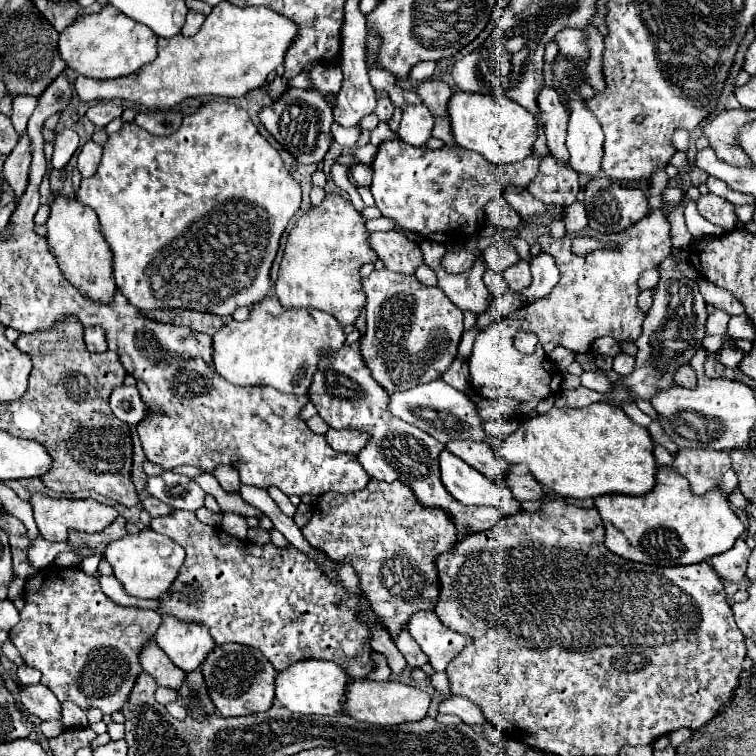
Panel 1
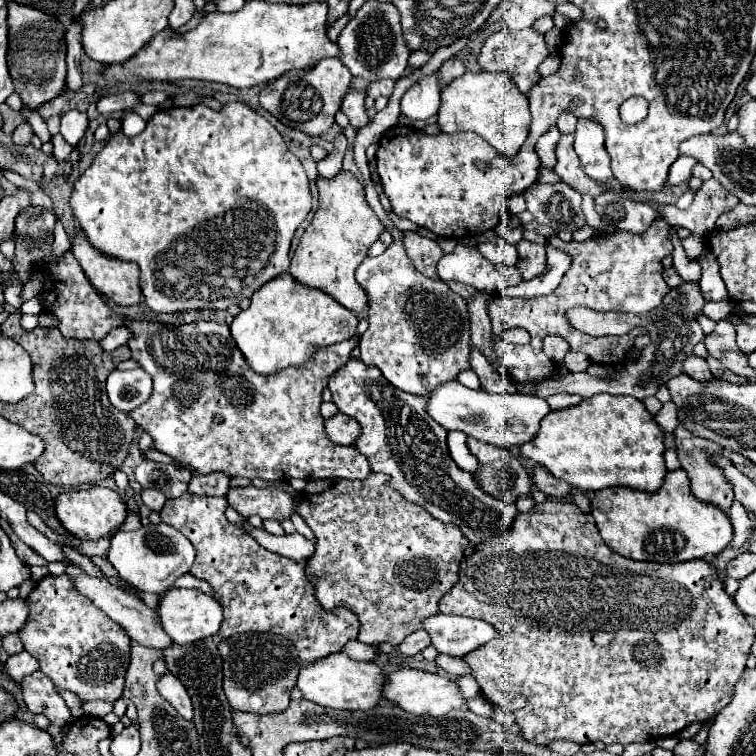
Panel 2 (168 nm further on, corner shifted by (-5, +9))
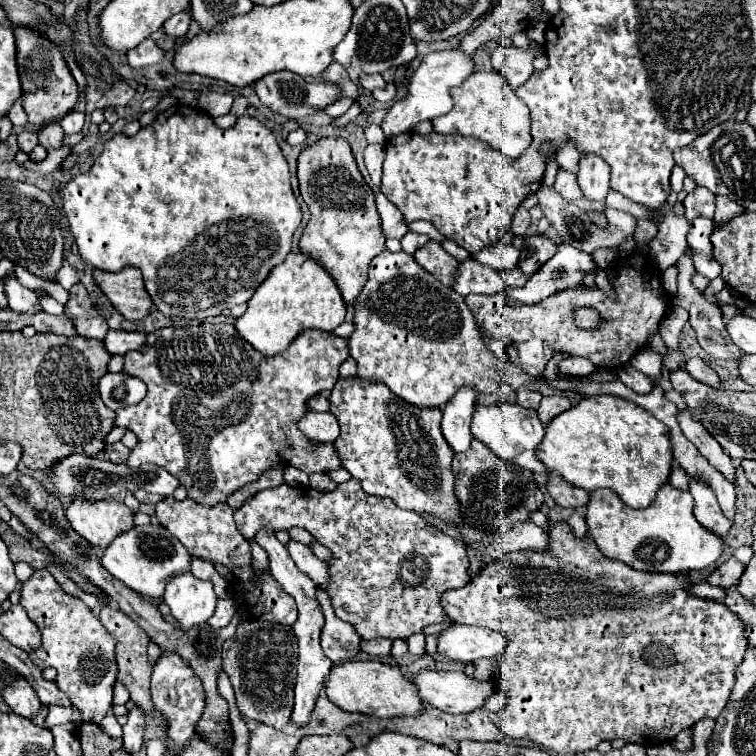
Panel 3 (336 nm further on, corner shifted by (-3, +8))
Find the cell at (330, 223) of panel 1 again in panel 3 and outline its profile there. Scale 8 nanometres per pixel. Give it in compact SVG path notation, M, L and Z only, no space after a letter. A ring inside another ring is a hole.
M341 136L319 138L307 146L297 160L297 178L301 198L311 214L299 248L329 270L343 300L353 304L367 282L369 262L385 250L385 236L375 208L375 194L363 180L349 142Z

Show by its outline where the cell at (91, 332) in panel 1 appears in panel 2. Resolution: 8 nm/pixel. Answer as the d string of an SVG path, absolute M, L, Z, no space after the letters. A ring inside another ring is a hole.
M117 327L117 329L111 329L111 331L99 341L99 345L101 345L103 349L107 349L107 351L113 351L113 349L125 345L127 339L129 339L129 335L131 335L129 329L125 329L125 327Z

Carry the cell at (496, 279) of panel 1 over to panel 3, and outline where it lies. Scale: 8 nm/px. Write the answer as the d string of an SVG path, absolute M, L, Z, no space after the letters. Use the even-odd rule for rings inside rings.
M513 268L513 270L503 270L501 272L501 276L505 278L505 282L507 282L507 286L523 286L525 282L527 282L527 276L519 270L519 268Z

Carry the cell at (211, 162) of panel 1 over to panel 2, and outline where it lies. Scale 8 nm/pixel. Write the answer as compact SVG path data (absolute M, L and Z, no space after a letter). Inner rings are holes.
M229 101L221 111L215 111L205 105L193 107L171 107L157 111L149 121L143 133L135 137L125 137L123 133L111 135L107 145L97 153L91 167L77 179L71 193L71 209L73 215L91 241L101 253L133 261L139 265L139 287L145 303L155 313L175 313L185 309L227 309L233 303L239 303L245 297L251 297L259 287L269 283L271 279L289 271L289 247L295 229L303 223L307 213L311 211L311 191L309 179L301 165L301 161L287 149L281 133L255 109L245 103Z

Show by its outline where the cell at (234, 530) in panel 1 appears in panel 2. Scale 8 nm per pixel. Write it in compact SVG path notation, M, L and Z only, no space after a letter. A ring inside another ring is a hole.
M247 519L243 521L241 529L251 535L259 545L263 545L265 549L273 551L273 553L279 553L279 555L287 555L295 561L305 561L307 557L313 555L315 551L315 545L311 541L307 541L303 535L299 533L291 533L291 535L283 535L283 537L275 537L271 533L267 533L265 529L257 529L253 527Z

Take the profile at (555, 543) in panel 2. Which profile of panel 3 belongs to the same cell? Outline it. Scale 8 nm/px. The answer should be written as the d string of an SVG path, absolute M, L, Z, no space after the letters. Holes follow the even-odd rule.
M565 522L549 526L549 542L553 542L553 554L505 554L495 564L489 564L485 566L485 570L479 570L467 586L463 586L461 590L449 590L441 598L441 604L453 622L493 628L509 638L507 652L501 658L494 675L499 690L509 692L507 704L501 712L501 730L515 740L525 740L527 744L541 746L543 750L575 754L593 750L601 740L613 738L623 738L625 742L637 742L643 746L665 744L671 742L681 730L691 728L695 722L703 718L717 718L729 700L735 682L735 666L741 664L741 658L747 650L743 622L725 604L691 596L685 590L685 586L689 586L689 580L685 576L645 574L621 562L609 562L609 558L601 558L597 546L589 542L589 536L581 540L575 538L571 526Z

